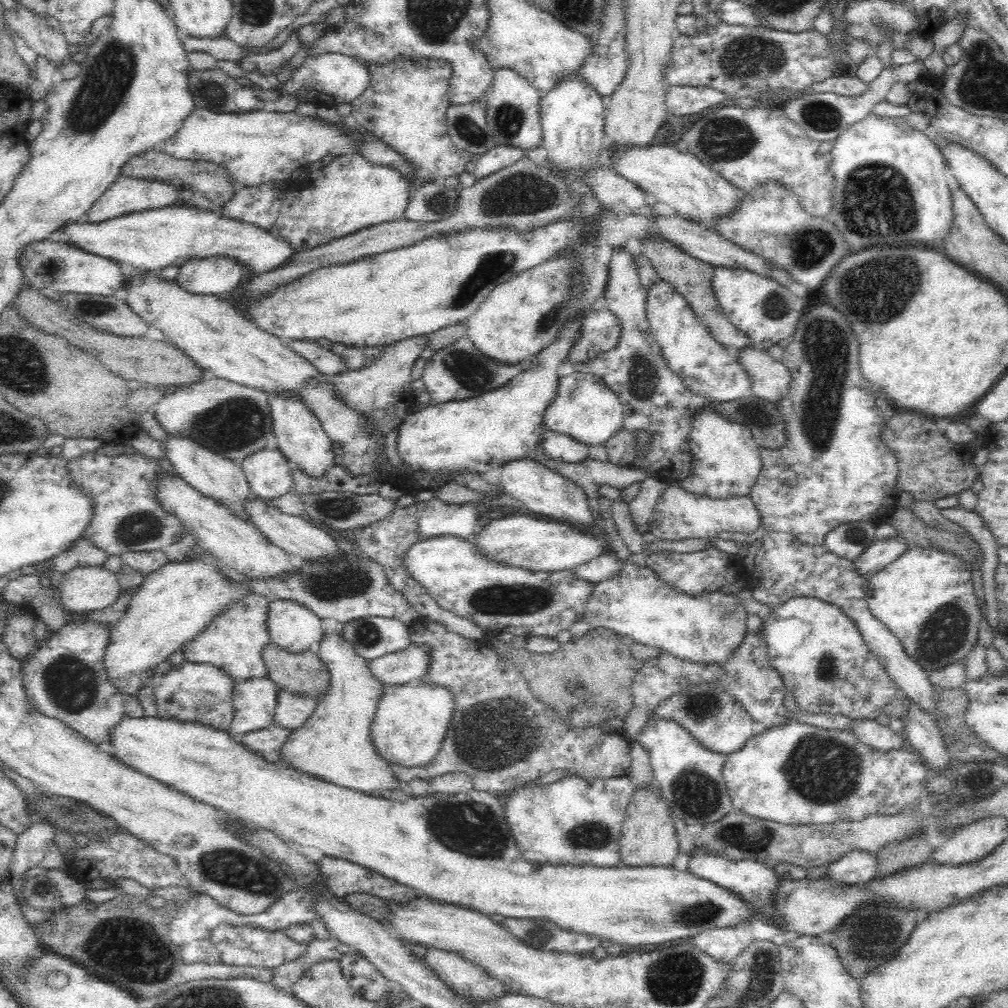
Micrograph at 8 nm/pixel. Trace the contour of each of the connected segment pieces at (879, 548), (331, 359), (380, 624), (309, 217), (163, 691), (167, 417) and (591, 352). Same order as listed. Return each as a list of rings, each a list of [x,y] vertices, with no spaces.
[[[900,535],[892,538],[876,539],[854,562],[858,573],[869,580],[874,574],[898,560],[908,548]]]
[[[286,341],[286,346],[305,358],[322,374],[342,374],[347,370],[345,362],[331,350],[320,347],[314,341]]]
[[[377,616],[349,620],[342,625],[341,635],[367,661],[400,652],[411,643],[409,625]]]
[[[356,152],[342,154],[314,171],[312,182],[306,188],[285,194],[276,230],[292,249],[309,251],[360,230],[405,218],[413,188],[412,182],[399,170],[370,164]]]
[[[186,660],[172,665],[164,675],[156,674],[150,681],[156,697],[158,717],[194,723],[228,731],[233,722],[233,692],[236,681],[212,663]]]
[[[209,376],[166,394],[154,407],[158,424],[169,436],[183,436],[235,462],[268,446],[273,437],[269,394],[258,388]]]
[[[607,309],[587,314],[582,328],[577,346],[568,354],[569,364],[587,363],[618,344],[621,326]]]

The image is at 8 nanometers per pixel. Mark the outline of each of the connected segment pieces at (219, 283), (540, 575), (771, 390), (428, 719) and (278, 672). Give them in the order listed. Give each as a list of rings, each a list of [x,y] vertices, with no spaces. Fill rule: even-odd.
[[[211,256],[184,264],[175,281],[186,292],[218,296],[230,292],[248,276],[247,270],[230,256]]]
[[[455,536],[416,542],[401,559],[408,574],[428,591],[440,608],[487,630],[486,635],[492,638],[501,632],[504,636],[555,638],[558,632],[585,618],[585,604],[595,585],[576,578],[571,570],[531,572],[486,560],[473,541]]]
[[[754,346],[744,347],[737,354],[738,362],[745,368],[751,382],[751,394],[770,402],[784,401],[791,381],[790,371]]]
[[[414,680],[404,685],[384,685],[382,698],[370,724],[376,753],[389,765],[406,768],[430,764],[440,751],[454,714],[454,697],[448,689]]]
[[[268,643],[262,650],[262,660],[268,671],[267,676],[279,691],[318,699],[331,686],[328,667],[315,650],[286,652],[279,646]]]

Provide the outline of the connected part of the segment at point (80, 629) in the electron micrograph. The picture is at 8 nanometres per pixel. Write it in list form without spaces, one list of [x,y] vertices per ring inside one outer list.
[[[80,620],[50,633],[24,666],[23,684],[31,704],[43,715],[58,719],[87,740],[106,748],[109,732],[124,718],[144,718],[136,695],[124,695],[108,680],[103,663],[110,625]]]

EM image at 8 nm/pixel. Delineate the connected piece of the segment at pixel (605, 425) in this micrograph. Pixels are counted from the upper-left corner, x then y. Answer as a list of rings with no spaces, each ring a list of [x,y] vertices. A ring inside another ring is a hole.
[[[584,371],[562,372],[558,382],[558,394],[544,412],[544,431],[567,434],[586,446],[606,446],[606,442],[618,434],[624,424],[624,411],[620,399],[597,376]]]

